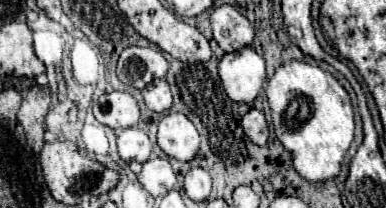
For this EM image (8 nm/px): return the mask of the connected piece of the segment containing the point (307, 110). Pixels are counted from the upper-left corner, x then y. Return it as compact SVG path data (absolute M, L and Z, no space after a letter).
M293 60L275 70L265 88L275 134L293 156L293 168L309 182L331 180L339 174L341 162L353 142L353 106L345 88L315 64Z

